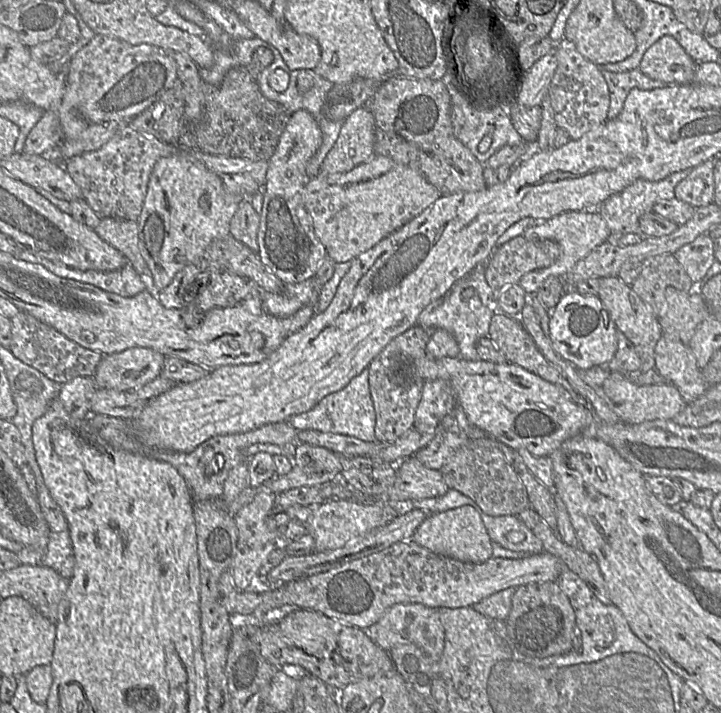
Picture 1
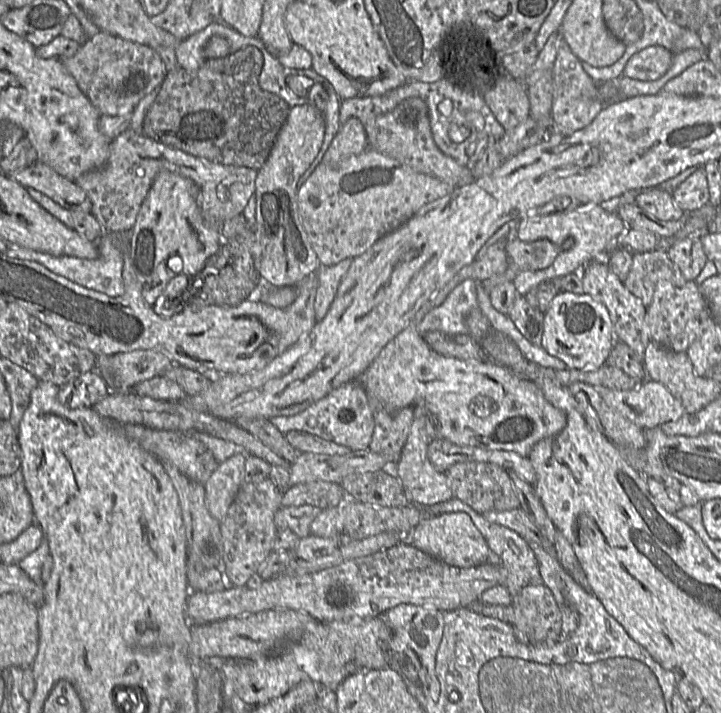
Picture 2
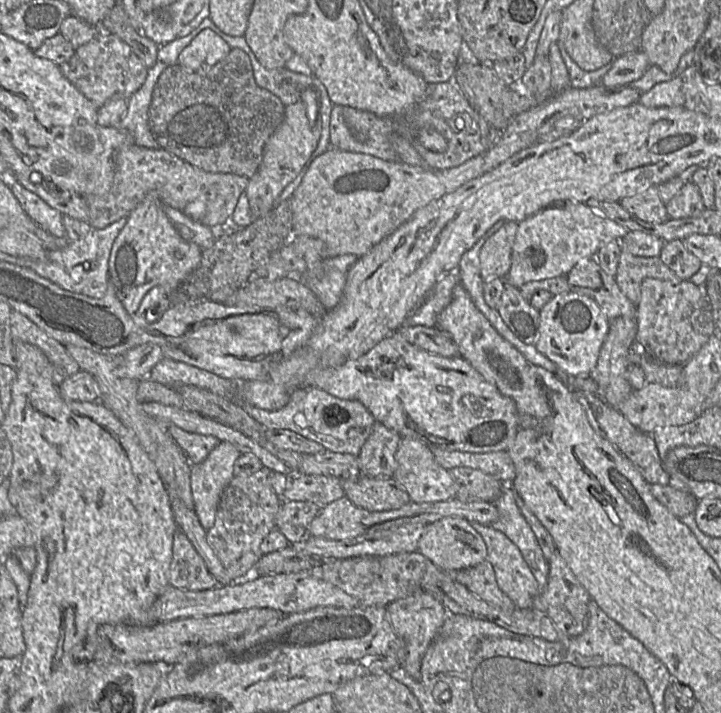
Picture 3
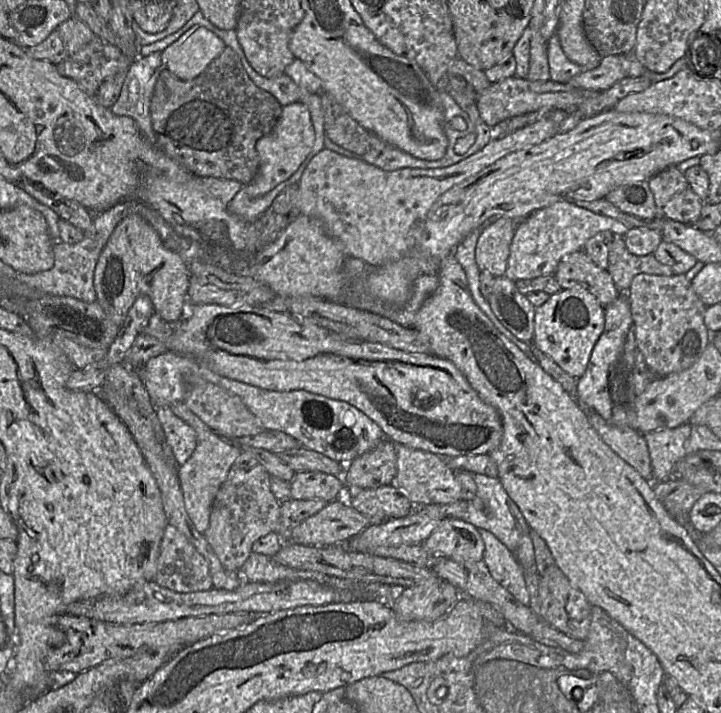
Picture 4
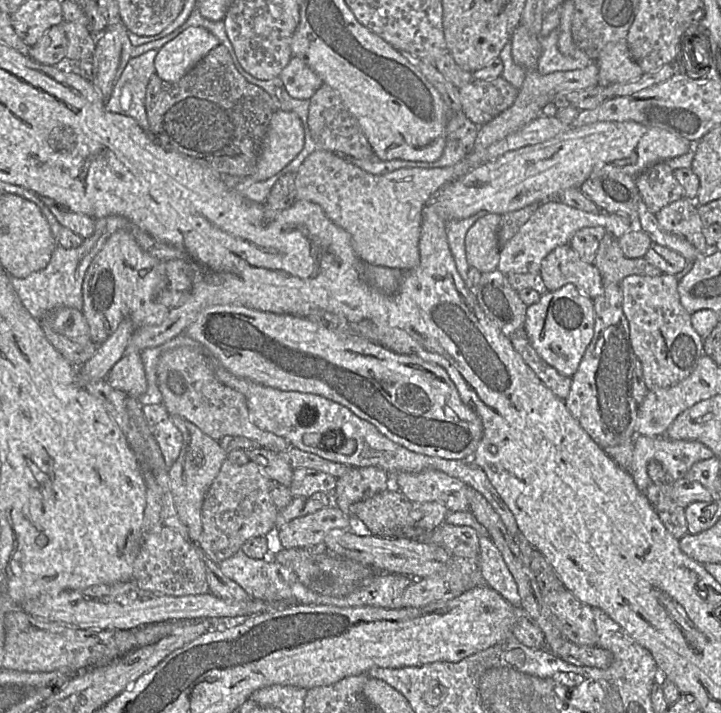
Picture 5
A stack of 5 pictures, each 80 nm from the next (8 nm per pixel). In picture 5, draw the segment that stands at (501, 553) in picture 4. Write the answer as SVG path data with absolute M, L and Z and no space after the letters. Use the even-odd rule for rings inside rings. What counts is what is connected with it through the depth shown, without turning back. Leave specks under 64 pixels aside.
M480 536L478 561L487 586L494 589L511 605L519 606L517 584L501 552L487 536Z

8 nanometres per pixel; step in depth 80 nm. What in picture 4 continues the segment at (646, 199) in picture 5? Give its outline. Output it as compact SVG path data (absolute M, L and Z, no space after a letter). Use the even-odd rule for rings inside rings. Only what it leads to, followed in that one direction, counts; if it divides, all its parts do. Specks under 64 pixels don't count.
M675 166L668 167L653 175L647 183L653 193L655 204L660 210L675 194L688 188L683 173Z

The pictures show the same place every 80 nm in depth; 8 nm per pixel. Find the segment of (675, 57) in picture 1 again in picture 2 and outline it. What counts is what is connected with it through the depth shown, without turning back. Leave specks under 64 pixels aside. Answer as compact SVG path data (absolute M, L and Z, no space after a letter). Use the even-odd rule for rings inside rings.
M651 45L630 57L622 75L642 81L657 80L670 68L673 56L664 46Z

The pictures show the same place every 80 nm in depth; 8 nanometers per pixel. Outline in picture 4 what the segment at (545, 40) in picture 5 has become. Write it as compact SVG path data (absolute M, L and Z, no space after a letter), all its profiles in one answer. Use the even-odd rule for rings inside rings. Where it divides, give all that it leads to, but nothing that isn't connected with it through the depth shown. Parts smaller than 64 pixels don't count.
M557 33L546 42L550 79L561 83L568 83L573 76L589 70L587 65L579 65L569 60L564 54Z

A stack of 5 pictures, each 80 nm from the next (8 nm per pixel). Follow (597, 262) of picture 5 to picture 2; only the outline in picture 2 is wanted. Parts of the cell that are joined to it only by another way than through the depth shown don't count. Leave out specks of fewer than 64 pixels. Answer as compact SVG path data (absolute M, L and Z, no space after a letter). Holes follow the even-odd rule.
M665 250L633 254L631 268L623 284L634 296L642 301L645 307L651 304L656 284L661 280L669 281L676 287L682 287L687 282L679 267L669 258Z

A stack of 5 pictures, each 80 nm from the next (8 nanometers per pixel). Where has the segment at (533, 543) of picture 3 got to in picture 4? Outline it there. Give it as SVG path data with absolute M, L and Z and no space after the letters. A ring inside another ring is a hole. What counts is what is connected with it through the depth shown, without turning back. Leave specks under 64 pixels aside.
M474 474L474 480L477 486L477 497L469 501L471 504L462 519L471 523L477 529L485 529L494 534L511 552L514 553L516 559L524 569L528 569L532 574L537 574L539 579L541 579L535 563L534 545L530 536L531 529L518 506L509 497L498 478L493 478L484 474Z

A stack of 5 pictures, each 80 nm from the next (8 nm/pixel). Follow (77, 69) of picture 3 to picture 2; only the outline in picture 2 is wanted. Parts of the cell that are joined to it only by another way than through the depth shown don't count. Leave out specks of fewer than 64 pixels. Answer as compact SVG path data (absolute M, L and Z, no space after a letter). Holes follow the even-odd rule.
M105 32L80 44L76 53L62 64L100 115L133 112L143 97L159 89L167 75L163 60L154 49Z

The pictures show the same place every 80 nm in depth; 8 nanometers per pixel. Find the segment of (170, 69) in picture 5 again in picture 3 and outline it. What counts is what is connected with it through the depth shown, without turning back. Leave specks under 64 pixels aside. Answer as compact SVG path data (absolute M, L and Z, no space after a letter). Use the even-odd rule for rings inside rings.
M203 29L181 51L177 65L194 72L204 72L224 59L231 47L218 34Z

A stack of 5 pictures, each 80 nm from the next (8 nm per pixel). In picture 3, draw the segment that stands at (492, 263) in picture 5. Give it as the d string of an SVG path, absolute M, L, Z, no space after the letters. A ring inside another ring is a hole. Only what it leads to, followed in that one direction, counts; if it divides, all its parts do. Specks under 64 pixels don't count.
M507 221L481 247L479 267L483 281L508 275L517 226L516 222Z

